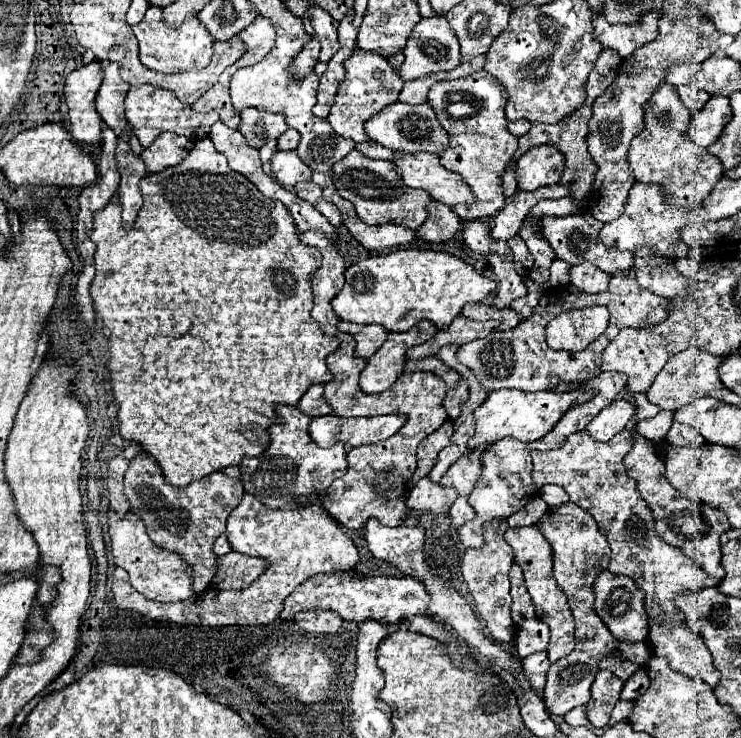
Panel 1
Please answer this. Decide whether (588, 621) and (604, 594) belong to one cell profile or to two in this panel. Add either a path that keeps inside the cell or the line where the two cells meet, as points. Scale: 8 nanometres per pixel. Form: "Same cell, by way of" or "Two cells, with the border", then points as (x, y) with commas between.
Two cells, with the border (608, 569), (602, 570), (593, 583), (594, 608), (597, 615), (606, 625), (606, 628), (609, 629), (614, 640), (629, 642), (630, 644), (646, 642)

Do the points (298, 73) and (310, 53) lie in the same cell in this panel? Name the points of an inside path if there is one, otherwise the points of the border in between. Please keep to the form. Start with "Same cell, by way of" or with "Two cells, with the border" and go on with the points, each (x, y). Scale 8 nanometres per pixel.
Same cell, by way of (304, 62)

